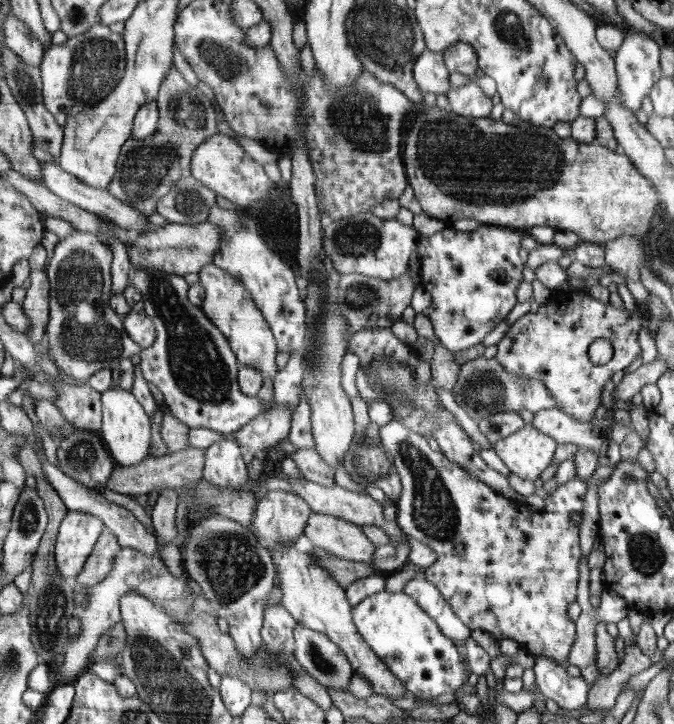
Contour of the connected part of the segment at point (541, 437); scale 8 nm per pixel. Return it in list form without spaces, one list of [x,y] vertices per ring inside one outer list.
[[[528,425],[500,440],[493,448],[512,474],[534,481],[550,466],[556,452],[556,442],[540,429]]]

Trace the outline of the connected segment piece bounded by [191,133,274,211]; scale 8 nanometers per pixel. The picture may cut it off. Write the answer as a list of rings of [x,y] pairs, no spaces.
[[[220,133],[210,136],[200,144],[192,156],[191,176],[213,190],[218,196],[227,198],[242,211],[242,208],[258,208],[272,192],[272,180],[266,176],[262,164],[254,162],[242,146],[233,138]]]

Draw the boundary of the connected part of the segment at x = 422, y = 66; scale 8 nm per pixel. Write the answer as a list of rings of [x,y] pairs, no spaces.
[[[425,49],[416,60],[414,77],[420,88],[428,94],[447,94],[450,90],[450,74],[443,53]]]

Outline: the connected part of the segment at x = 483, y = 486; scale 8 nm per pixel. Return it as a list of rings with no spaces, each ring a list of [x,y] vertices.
[[[396,418],[388,422],[386,426],[379,429],[380,446],[386,451],[392,464],[397,469],[401,478],[402,492],[397,500],[398,514],[396,522],[400,529],[404,531],[408,537],[420,540],[422,544],[426,544],[436,552],[436,562],[432,566],[424,569],[425,580],[430,584],[434,584],[440,590],[442,596],[449,602],[454,614],[464,623],[471,631],[482,630],[490,633],[496,640],[501,641],[504,638],[515,640],[521,647],[530,652],[532,655],[541,655],[551,662],[560,664],[565,669],[569,666],[568,657],[572,650],[572,644],[576,640],[576,623],[568,618],[568,606],[572,602],[576,602],[576,584],[578,584],[578,558],[580,558],[580,546],[578,546],[578,528],[572,526],[570,522],[570,514],[580,513],[584,508],[584,494],[586,494],[586,482],[584,479],[574,479],[566,482],[566,484],[558,486],[558,488],[549,494],[547,504],[543,510],[532,510],[524,502],[511,501],[505,498],[501,493],[497,493],[485,481],[469,473],[467,469],[457,465],[455,462],[448,460],[446,456],[439,452],[431,450],[428,440],[419,436],[416,432],[406,429]]]

